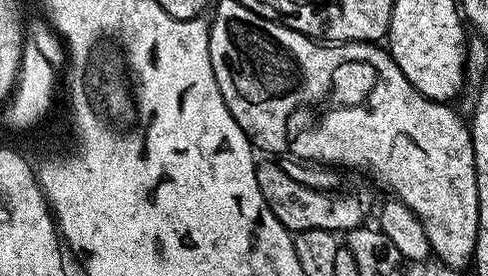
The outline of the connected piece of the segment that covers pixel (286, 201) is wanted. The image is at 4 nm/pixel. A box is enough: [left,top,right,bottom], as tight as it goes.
[256,158,364,234]

